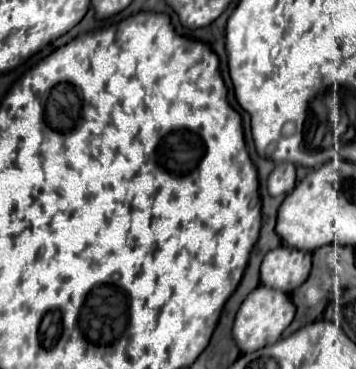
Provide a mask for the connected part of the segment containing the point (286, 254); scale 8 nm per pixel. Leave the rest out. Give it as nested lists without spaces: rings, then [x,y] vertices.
[[[280,245],[264,255],[260,265],[260,281],[266,287],[292,293],[298,285],[306,281],[310,267],[312,255],[308,251]]]

